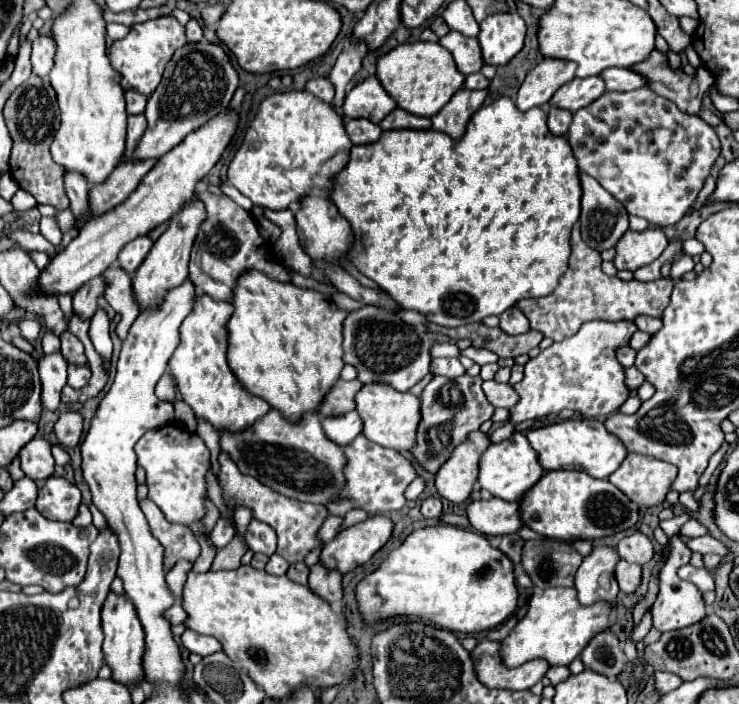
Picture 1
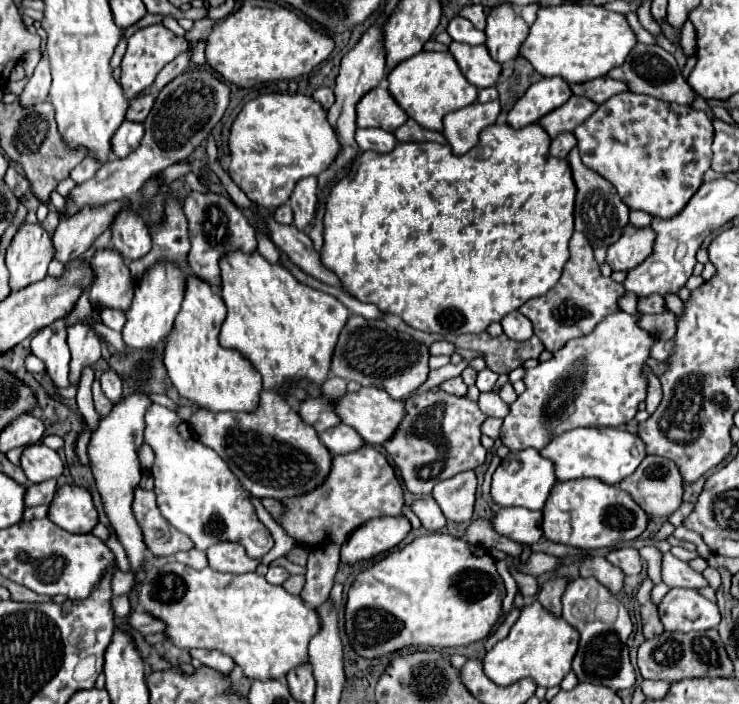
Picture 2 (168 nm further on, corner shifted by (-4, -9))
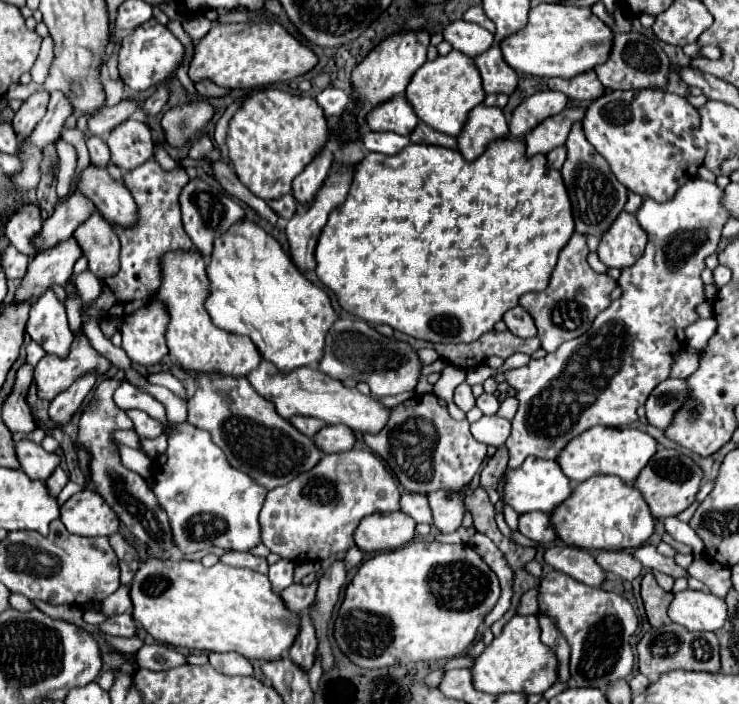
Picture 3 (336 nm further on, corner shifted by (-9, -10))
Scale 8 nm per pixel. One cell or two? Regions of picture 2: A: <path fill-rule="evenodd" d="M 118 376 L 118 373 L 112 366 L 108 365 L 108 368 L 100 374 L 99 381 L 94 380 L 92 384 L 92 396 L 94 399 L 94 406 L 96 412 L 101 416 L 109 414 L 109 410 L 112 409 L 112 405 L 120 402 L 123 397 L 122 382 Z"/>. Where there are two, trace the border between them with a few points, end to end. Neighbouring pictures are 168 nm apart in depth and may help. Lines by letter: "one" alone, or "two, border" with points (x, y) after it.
A: two, border (99, 380), (101, 391), (113, 403)

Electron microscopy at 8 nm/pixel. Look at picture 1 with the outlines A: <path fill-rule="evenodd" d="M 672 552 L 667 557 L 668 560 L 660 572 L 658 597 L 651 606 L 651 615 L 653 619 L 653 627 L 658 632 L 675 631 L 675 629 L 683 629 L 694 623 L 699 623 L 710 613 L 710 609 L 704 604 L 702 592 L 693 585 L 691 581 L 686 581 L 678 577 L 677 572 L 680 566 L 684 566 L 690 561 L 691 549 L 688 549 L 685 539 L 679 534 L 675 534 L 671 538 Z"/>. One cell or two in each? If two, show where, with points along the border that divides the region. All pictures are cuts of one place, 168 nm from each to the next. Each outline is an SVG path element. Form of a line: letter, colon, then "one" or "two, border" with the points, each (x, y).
A: one

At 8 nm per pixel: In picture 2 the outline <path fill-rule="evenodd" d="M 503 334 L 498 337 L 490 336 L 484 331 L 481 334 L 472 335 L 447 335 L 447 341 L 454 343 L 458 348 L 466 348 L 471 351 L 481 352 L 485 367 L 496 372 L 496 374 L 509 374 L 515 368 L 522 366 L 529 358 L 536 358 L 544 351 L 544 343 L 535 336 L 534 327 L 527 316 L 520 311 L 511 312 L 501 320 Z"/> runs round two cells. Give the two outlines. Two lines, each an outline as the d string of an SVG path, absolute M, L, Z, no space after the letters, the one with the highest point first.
M520 311L511 312L501 320L503 334L517 341L524 341L535 336L534 327L527 316Z
M484 331L481 334L472 335L447 335L446 339L458 348L481 352L485 367L496 374L509 374L529 358L538 359L545 349L544 343L537 336L517 341L504 334L498 337L490 336Z

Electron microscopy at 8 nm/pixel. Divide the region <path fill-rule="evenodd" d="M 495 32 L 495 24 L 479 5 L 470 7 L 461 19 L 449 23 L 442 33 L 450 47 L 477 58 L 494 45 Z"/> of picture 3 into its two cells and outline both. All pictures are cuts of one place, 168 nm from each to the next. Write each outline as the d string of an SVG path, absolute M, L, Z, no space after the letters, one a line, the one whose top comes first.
M480 5L470 7L469 10L464 13L462 19L468 23L477 24L477 26L483 27L483 29L486 29L491 34L495 34L496 32L495 24L485 15L484 9Z
M462 18L449 23L442 33L450 47L472 58L477 58L494 45L494 34Z

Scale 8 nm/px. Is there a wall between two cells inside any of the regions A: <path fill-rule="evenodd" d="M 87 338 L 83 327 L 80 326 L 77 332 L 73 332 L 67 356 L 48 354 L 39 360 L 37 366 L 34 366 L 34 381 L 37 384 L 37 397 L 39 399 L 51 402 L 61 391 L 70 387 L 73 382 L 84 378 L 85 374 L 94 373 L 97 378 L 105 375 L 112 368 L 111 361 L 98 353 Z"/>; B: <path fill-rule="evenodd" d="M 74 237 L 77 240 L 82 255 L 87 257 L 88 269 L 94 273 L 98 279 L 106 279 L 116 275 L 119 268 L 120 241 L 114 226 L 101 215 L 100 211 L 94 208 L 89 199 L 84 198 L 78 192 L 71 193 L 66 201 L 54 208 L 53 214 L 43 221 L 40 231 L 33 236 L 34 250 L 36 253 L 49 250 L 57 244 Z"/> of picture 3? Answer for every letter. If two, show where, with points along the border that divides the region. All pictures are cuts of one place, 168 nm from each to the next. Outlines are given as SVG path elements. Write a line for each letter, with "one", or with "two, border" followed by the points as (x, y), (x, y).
A: one
B: two, border (94, 208), (74, 229), (72, 236)

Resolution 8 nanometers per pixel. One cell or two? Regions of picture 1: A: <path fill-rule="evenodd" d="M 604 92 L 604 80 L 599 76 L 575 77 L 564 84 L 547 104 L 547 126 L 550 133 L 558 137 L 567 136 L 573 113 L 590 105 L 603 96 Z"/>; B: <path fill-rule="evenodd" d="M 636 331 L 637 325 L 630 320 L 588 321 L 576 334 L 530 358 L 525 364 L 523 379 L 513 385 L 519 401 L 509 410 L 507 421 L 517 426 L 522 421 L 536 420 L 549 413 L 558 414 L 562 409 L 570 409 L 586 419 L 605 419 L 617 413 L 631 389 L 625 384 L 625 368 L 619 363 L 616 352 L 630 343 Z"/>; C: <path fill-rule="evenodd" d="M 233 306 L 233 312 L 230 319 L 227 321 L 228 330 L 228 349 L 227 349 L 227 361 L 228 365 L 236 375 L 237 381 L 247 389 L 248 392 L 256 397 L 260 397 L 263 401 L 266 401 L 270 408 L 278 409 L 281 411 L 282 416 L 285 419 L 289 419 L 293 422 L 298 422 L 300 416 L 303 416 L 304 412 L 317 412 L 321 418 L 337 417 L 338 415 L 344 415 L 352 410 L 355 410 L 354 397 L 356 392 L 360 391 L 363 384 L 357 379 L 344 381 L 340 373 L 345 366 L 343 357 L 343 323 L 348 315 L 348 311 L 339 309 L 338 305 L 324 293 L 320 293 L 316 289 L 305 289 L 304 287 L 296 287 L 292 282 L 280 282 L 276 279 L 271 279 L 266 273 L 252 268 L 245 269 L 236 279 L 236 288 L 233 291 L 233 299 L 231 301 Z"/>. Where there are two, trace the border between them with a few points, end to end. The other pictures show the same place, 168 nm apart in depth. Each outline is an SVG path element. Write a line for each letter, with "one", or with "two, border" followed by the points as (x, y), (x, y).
A: two, border (547, 107), (549, 105), (558, 106), (567, 109), (572, 114)
B: one
C: two, border (341, 378), (323, 395), (317, 412)

